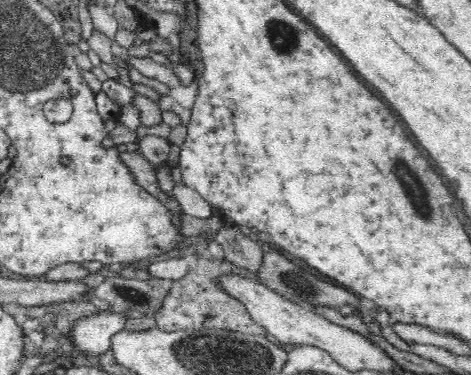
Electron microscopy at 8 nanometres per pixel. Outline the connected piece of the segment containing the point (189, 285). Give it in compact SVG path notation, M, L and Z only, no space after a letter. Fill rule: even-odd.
M198 252L193 265L190 265L183 277L172 282L172 286L170 286L162 306L154 313L156 326L159 329L163 329L164 332L176 332L177 329L197 329L198 331L203 331L203 329L206 328L219 328L222 332L226 329L231 329L232 331L239 331L240 333L251 333L256 336L265 337L266 330L252 319L248 311L245 310L244 303L241 303L240 300L233 296L224 294L224 291L218 290L217 286L213 284L216 276L220 272L229 272L230 270L239 271L234 268L232 263L228 263L226 260L217 260L209 254L207 255L207 253L201 254Z

